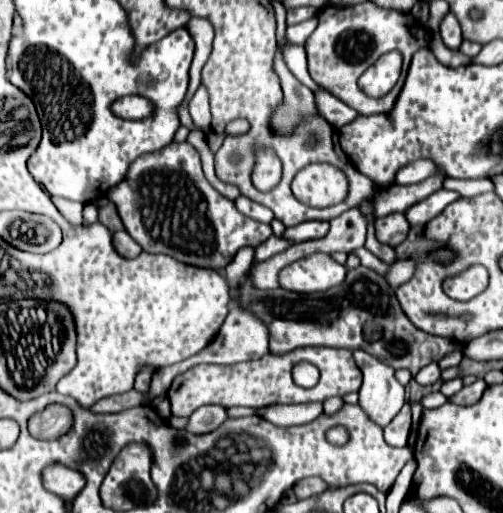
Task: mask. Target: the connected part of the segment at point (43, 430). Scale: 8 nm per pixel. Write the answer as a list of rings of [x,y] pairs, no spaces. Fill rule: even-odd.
[[[54,403],[30,417],[28,429],[38,439],[54,439],[72,427],[72,413],[66,405]]]

